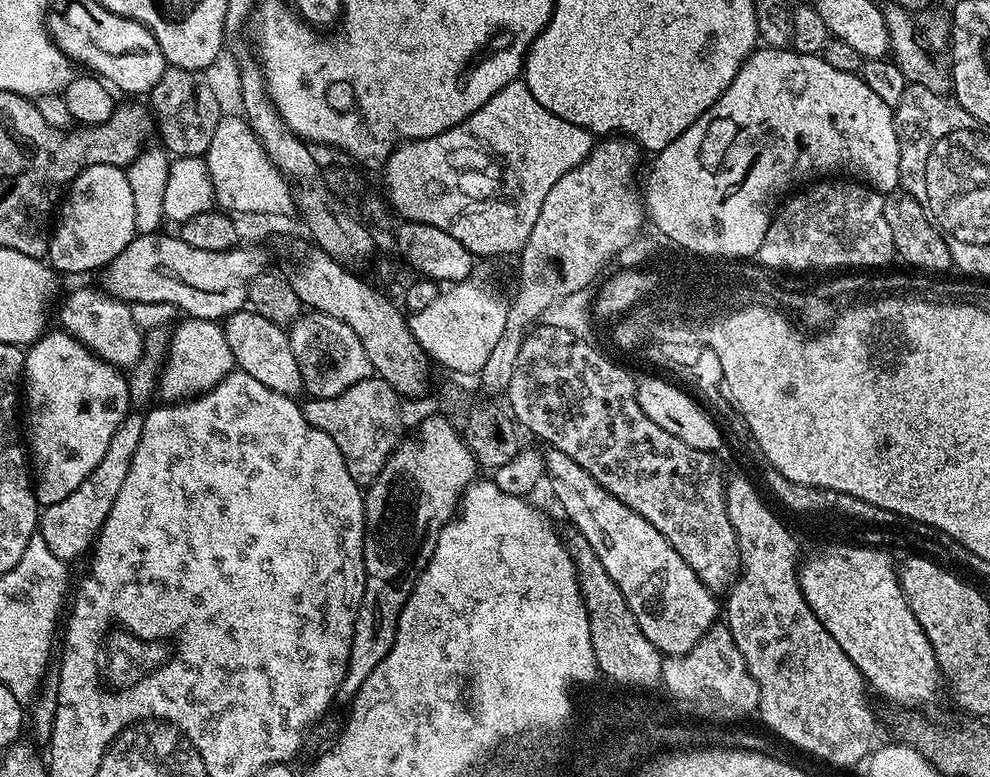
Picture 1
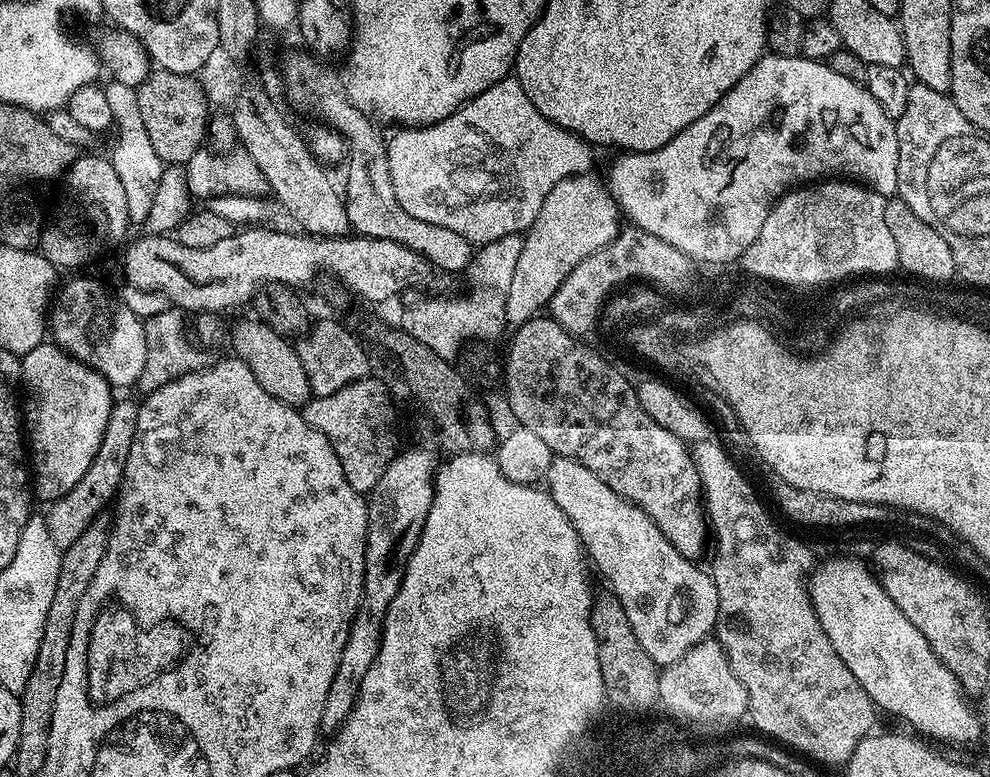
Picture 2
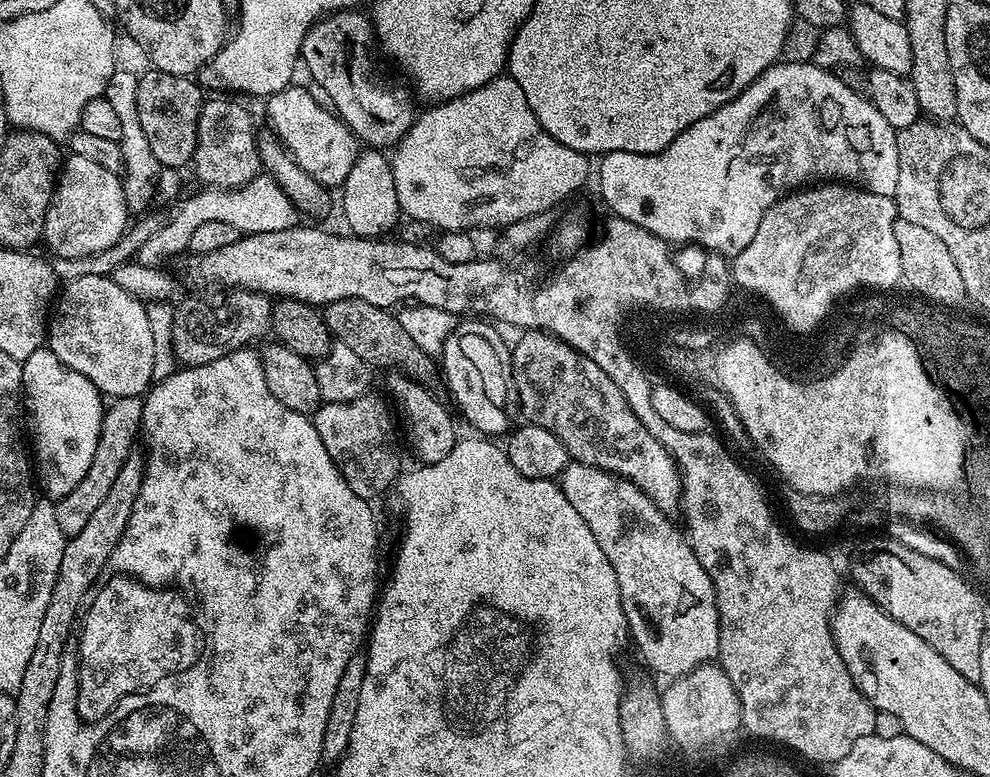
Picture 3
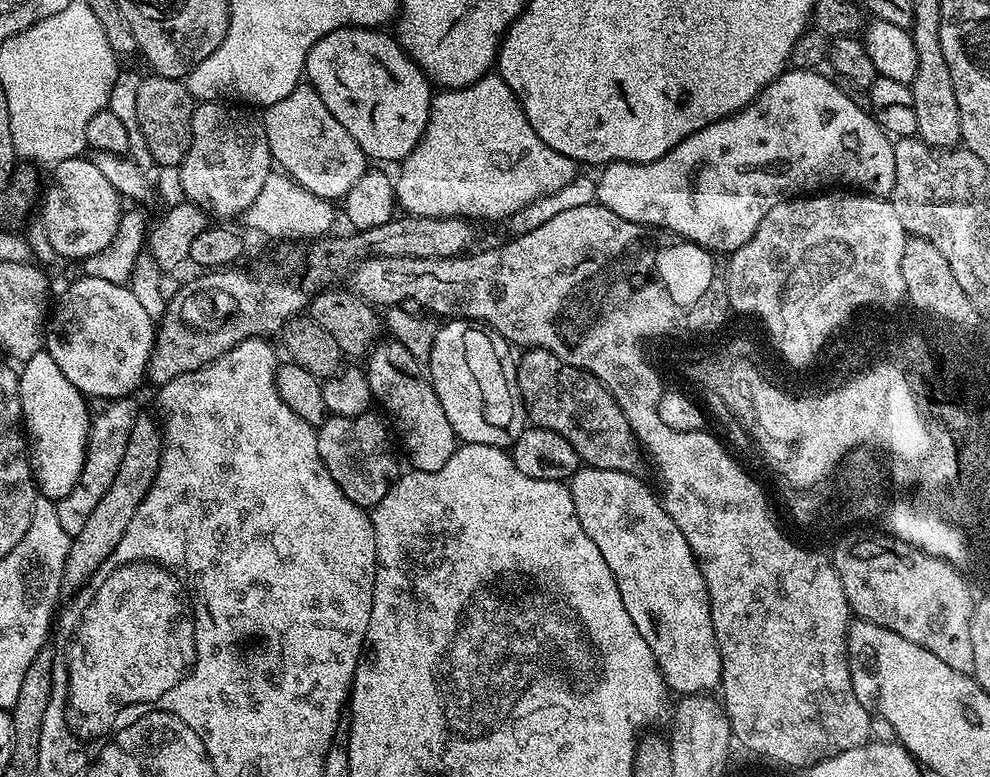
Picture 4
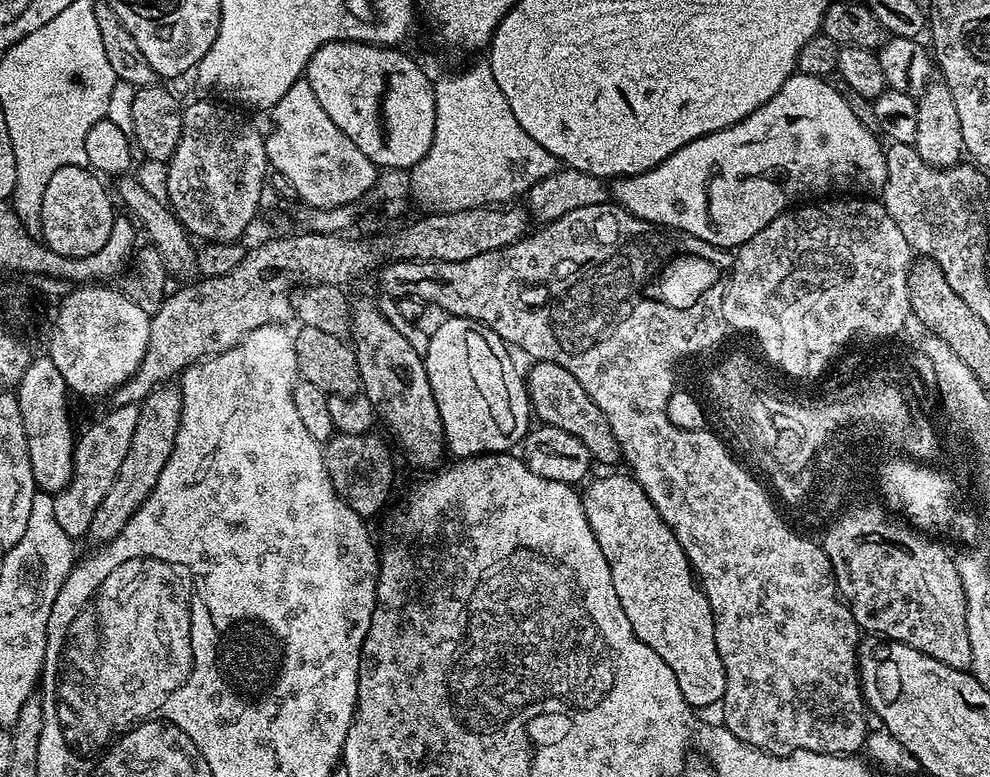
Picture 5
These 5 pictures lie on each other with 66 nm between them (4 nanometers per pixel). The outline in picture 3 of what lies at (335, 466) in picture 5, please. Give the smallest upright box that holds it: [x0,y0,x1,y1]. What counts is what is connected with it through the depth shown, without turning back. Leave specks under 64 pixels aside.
[310,394,402,502]

